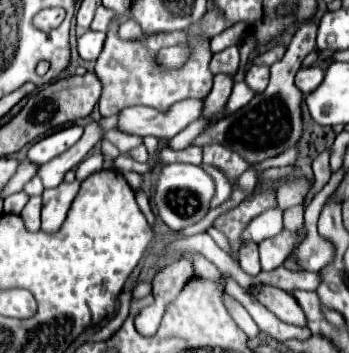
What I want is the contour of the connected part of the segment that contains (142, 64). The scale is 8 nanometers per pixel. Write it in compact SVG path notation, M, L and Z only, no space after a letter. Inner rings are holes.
M118 22L110 24L102 54L96 60L96 68L94 68L96 76L102 82L102 96L100 96L102 116L114 116L122 108L136 106L136 104L166 112L172 104L180 100L206 98L206 94L212 88L212 78L214 78L214 74L210 72L212 52L210 52L210 42L206 38L192 38L188 30L174 30L174 32L150 34L144 40L122 40L118 36L118 28L120 28ZM172 44L188 44L190 56L188 56L188 62L184 62L184 66L176 70L166 70L166 66L158 64L156 52Z

